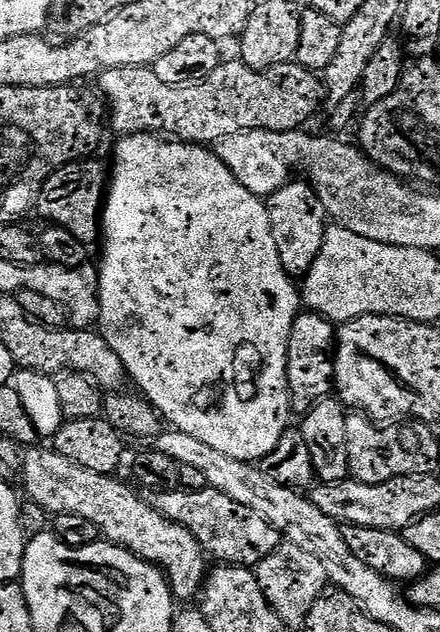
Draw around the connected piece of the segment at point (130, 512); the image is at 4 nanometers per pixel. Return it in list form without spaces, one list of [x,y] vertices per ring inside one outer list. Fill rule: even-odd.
[[[30,446],[23,451],[26,452],[22,456],[23,489],[21,488],[21,491],[24,493],[24,496],[24,491],[26,491],[27,498],[30,499],[36,507],[43,508],[44,511],[50,512],[49,514],[53,514],[54,516],[63,516],[64,514],[80,514],[80,518],[88,518],[88,522],[92,522],[92,526],[96,526],[98,535],[103,541],[114,544],[117,548],[128,550],[132,553],[132,555],[139,556],[142,560],[147,560],[149,564],[153,564],[154,567],[159,568],[168,583],[170,583],[170,590],[174,593],[175,601],[182,602],[182,600],[190,600],[193,598],[193,596],[195,599],[195,597],[201,593],[204,587],[204,581],[208,576],[208,557],[206,553],[202,551],[202,547],[200,547],[200,545],[198,545],[196,542],[196,538],[192,538],[192,534],[188,530],[184,530],[184,528],[179,524],[173,524],[168,517],[161,516],[158,511],[155,510],[153,503],[146,501],[145,504],[145,502],[141,500],[143,497],[139,495],[137,491],[134,491],[134,493],[130,489],[125,488],[125,486],[118,481],[118,478],[115,478],[114,476],[105,476],[104,474],[92,474],[92,470],[84,470],[80,466],[76,466],[72,462],[68,462],[68,458],[64,458],[61,454],[51,450],[49,447],[46,447],[47,449],[42,447],[43,446]]]

